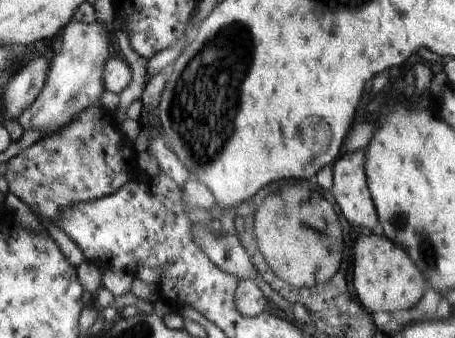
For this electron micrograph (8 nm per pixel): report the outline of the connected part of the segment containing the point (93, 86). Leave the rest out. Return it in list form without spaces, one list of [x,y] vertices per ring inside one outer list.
[[[97,20],[89,23],[69,22],[63,28],[63,46],[51,62],[39,96],[18,116],[24,130],[41,130],[41,139],[70,125],[79,113],[93,106],[105,91],[102,85],[103,65],[109,58],[109,40],[104,25]]]

